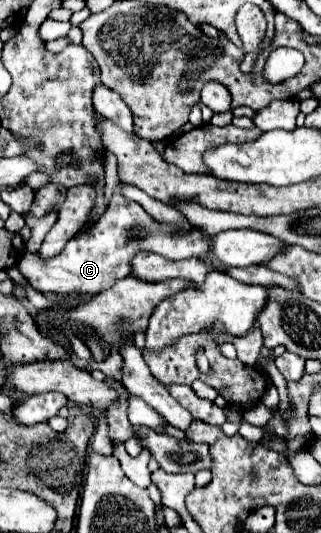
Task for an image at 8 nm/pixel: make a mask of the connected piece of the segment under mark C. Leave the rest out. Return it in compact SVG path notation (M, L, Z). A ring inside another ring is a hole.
M114 194L104 216L100 216L96 224L80 230L72 240L68 240L68 244L62 248L58 256L42 260L38 254L26 252L18 262L18 268L38 292L56 292L62 296L80 292L92 296L110 288L116 280L130 276L132 260L142 250L156 252L170 260L182 260L190 256L200 258L208 254L210 238L200 228L194 226L188 232L180 234L178 228L154 220L138 202Z

